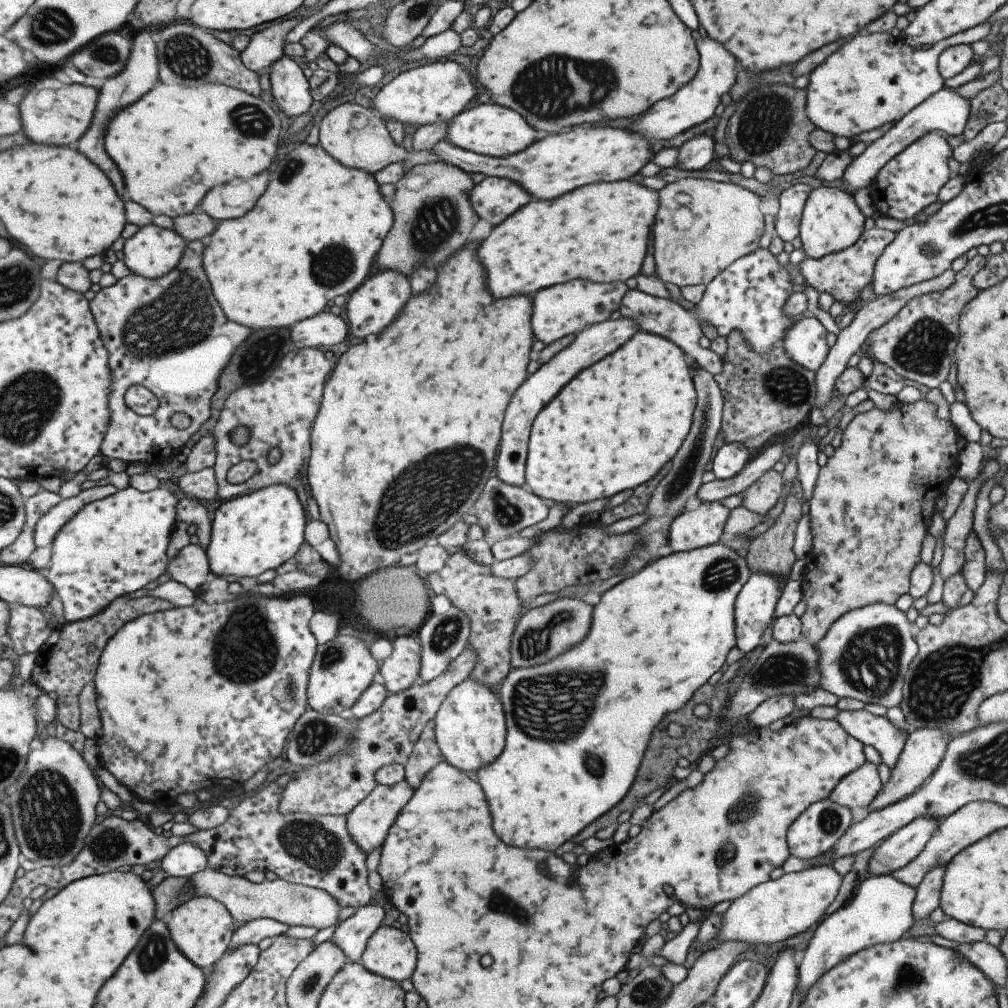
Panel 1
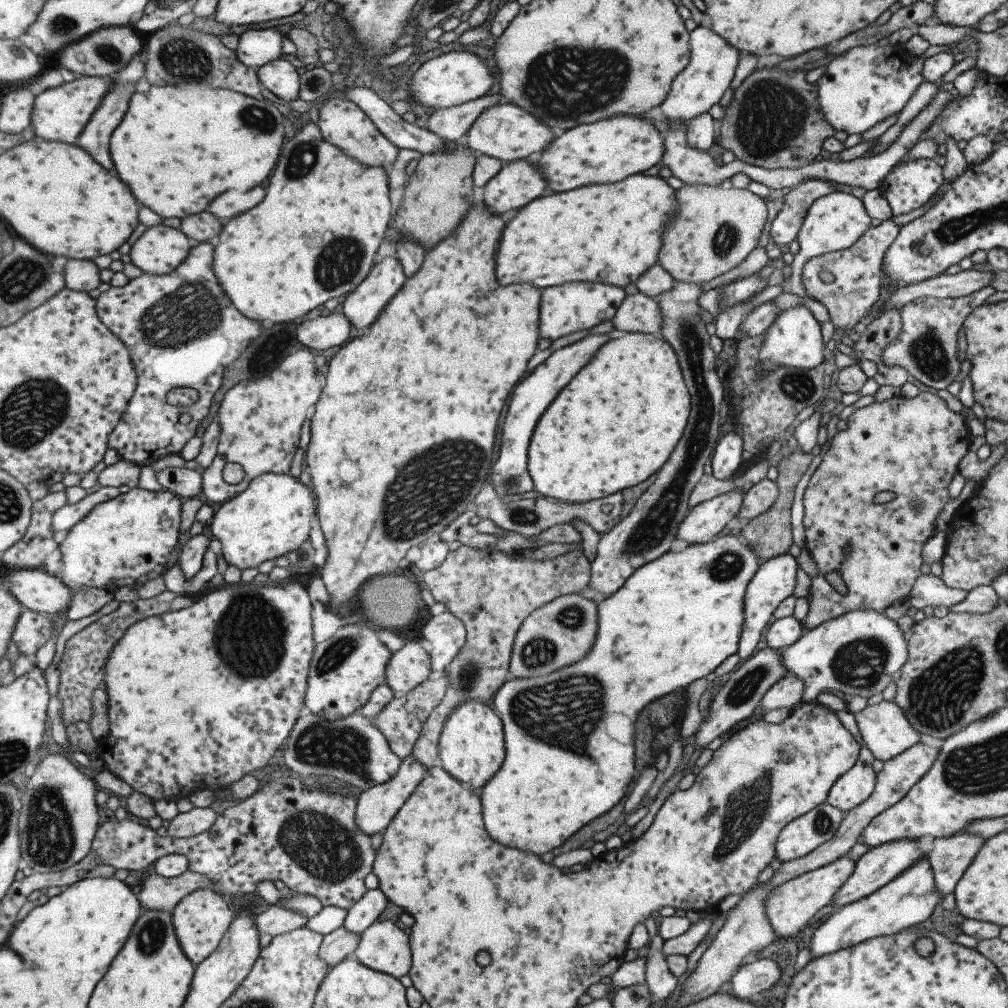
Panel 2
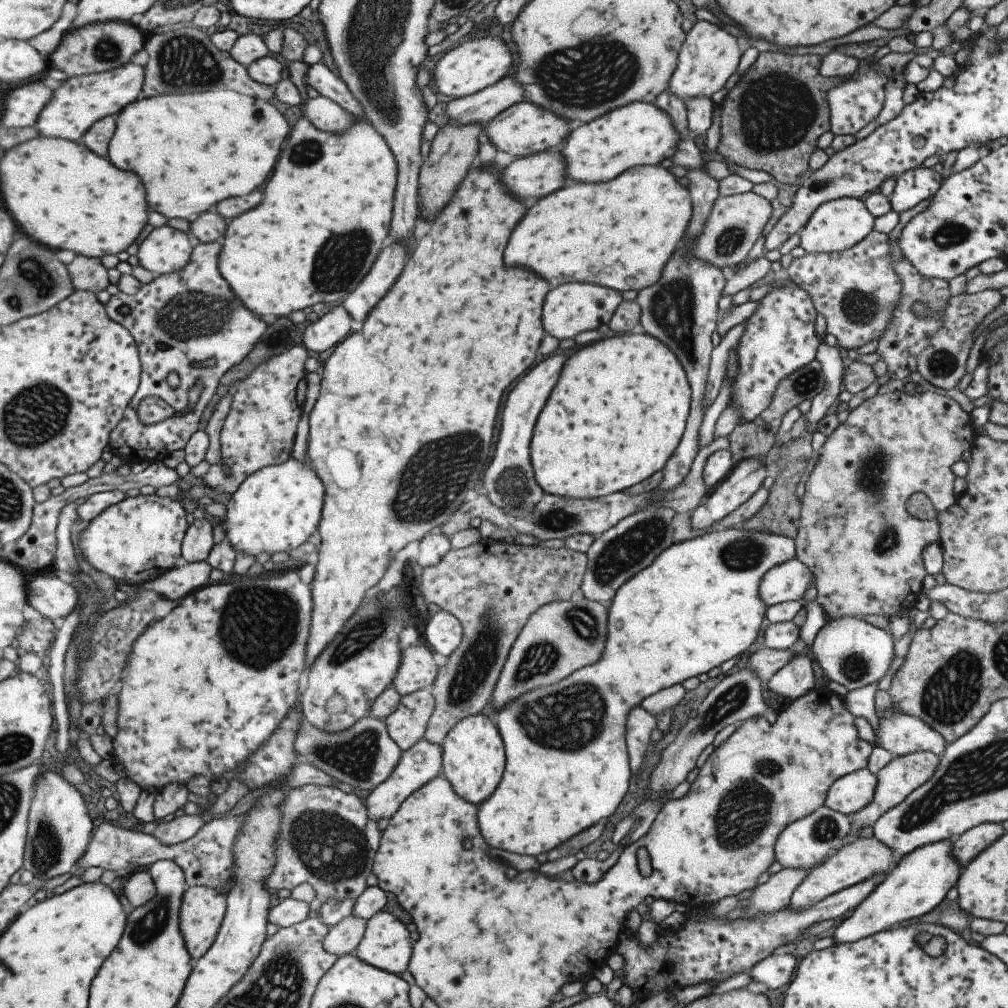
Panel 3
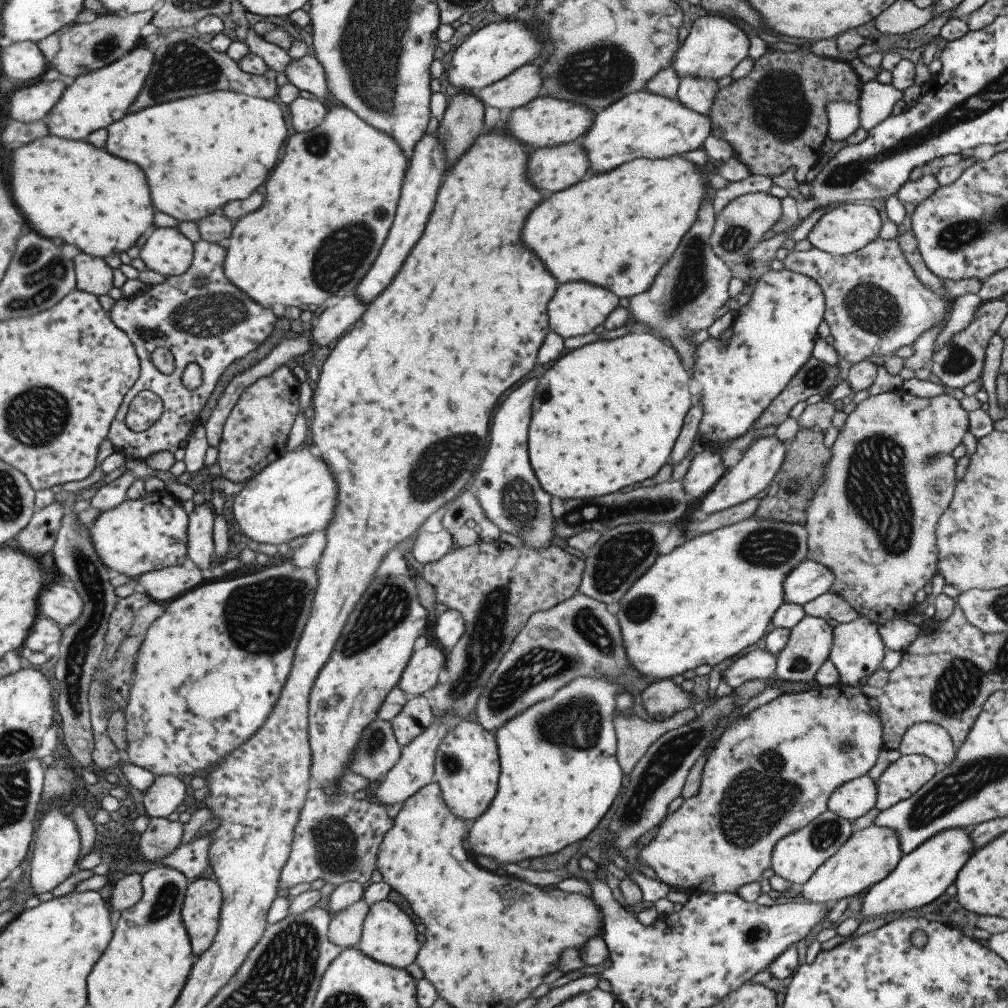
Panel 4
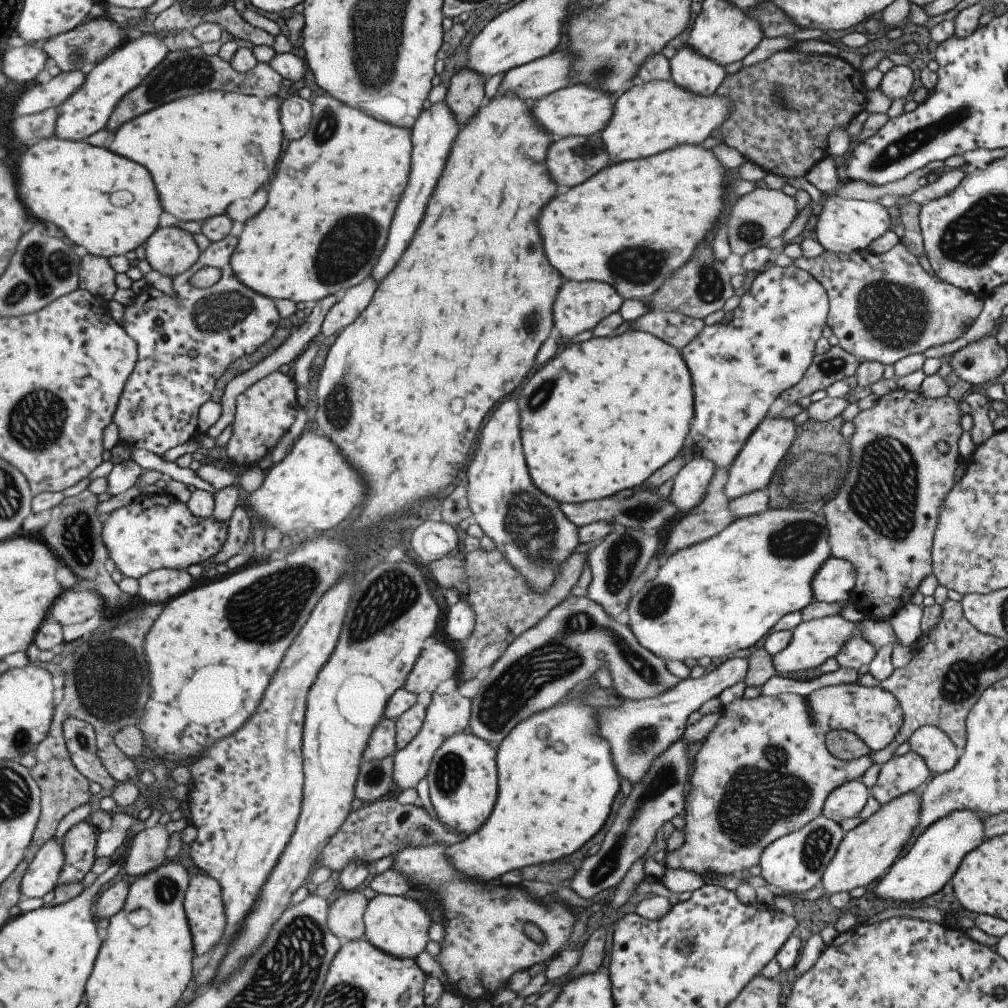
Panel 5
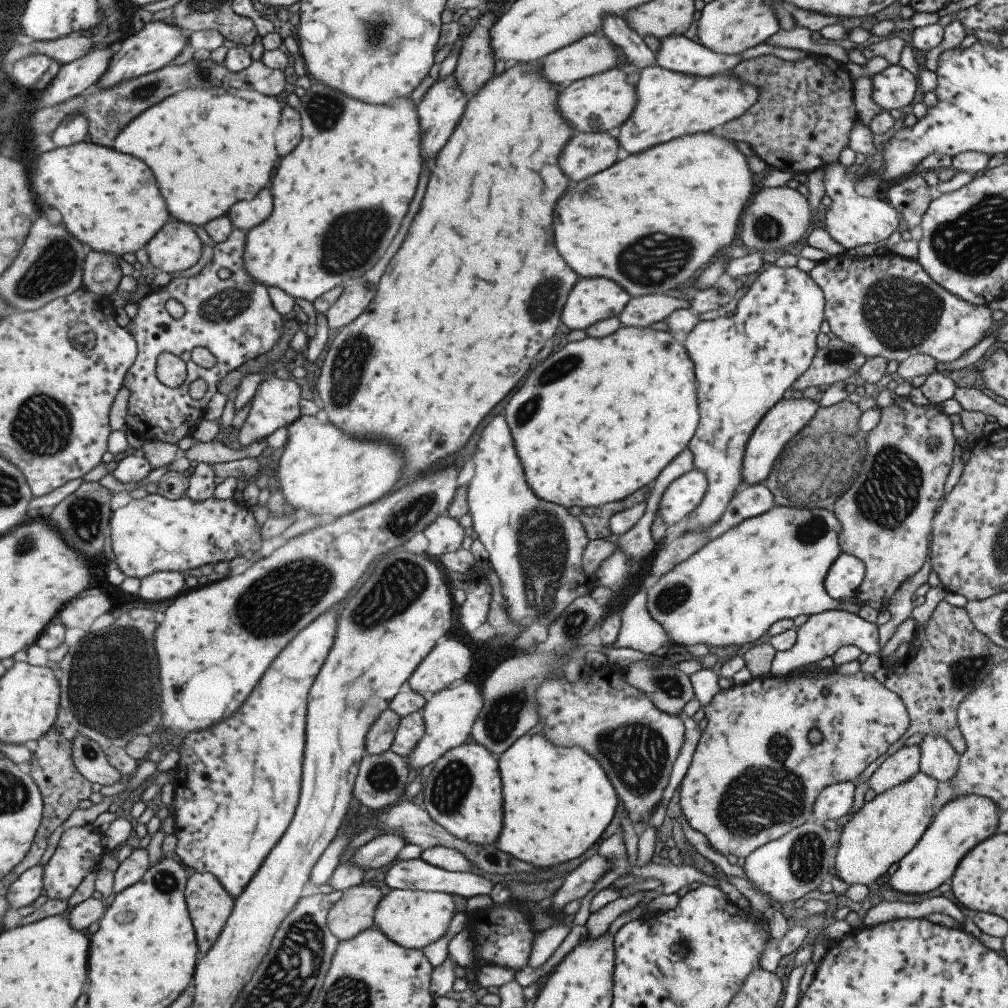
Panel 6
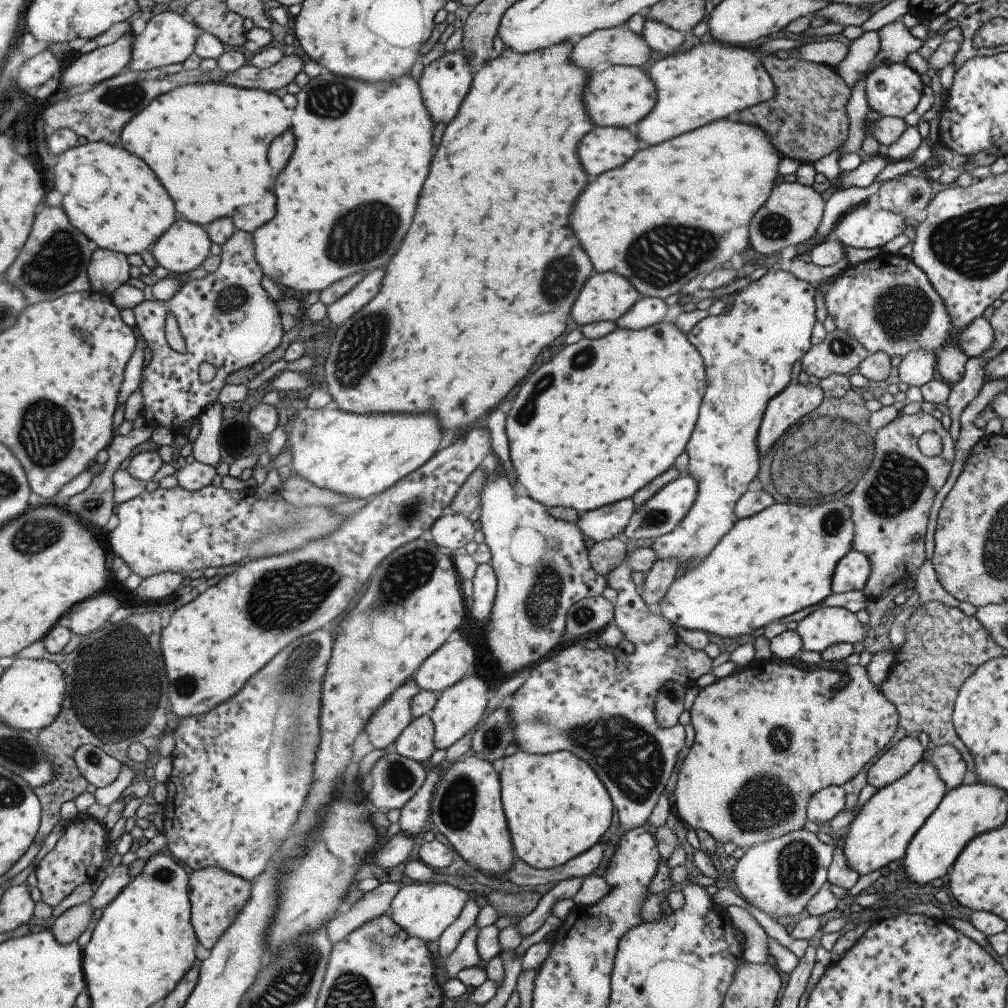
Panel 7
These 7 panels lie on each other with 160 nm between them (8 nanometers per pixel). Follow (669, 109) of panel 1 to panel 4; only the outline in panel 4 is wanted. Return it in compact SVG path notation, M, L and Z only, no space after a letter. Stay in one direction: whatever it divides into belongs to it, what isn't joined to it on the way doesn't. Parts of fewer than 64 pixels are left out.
M705 14L697 17L685 38L685 41L674 54L671 65L678 78L682 76L703 77L717 80L723 78L747 57L749 39L731 20L720 14Z

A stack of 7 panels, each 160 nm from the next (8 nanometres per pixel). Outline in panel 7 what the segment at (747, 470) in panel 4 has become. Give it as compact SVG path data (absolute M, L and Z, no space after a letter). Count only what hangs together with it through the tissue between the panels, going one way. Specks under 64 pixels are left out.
M789 384L767 402L755 444L757 454L765 456L775 440L791 426L818 409L824 400L821 388L813 384Z

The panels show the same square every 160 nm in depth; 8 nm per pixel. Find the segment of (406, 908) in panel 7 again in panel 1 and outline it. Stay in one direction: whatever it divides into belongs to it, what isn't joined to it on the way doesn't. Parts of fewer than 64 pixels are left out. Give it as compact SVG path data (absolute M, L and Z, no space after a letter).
M379 925L367 939L360 959L365 970L401 982L410 978L416 956L416 948L408 934L392 925Z

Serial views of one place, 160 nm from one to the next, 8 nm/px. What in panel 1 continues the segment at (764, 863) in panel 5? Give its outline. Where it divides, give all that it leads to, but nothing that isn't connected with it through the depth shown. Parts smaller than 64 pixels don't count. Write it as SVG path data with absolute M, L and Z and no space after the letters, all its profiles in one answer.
M828 798L810 804L787 827L785 842L792 857L807 860L819 857L831 848L851 824L849 809L831 802Z

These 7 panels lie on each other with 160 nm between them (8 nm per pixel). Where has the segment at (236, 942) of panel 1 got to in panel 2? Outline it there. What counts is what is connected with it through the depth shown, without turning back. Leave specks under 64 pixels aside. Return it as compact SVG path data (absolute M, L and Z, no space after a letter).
M269 905L263 912L257 912L256 923L260 934L270 934L274 937L302 927L307 919L303 913L281 905Z

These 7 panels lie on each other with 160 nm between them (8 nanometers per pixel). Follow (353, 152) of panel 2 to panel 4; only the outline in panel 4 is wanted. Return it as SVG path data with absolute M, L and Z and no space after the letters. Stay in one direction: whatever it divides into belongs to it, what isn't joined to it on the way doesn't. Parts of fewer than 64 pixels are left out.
M296 97L289 104L291 128L296 133L304 133L315 128L324 119L326 106L317 100Z

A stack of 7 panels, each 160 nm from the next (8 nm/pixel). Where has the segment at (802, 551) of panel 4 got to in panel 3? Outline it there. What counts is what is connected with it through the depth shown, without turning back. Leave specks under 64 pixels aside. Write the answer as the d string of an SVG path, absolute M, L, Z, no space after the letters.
M747 529L707 530L690 540L669 545L653 559L653 562L647 568L626 580L617 589L616 595L611 599L611 606L607 609L607 636L603 654L601 654L597 664L575 670L565 680L561 680L553 686L531 690L531 692L519 696L517 700L508 702L497 712L491 713L493 723L497 727L503 743L505 766L495 790L476 808L478 832L481 832L481 838L485 840L485 844L491 846L491 848L513 852L513 854L542 858L547 851L569 840L583 829L601 820L607 820L608 816L611 816L615 808L619 806L621 798L625 796L625 792L629 788L629 777L632 774L628 765L628 752L624 739L628 710L632 709L632 706L639 705L644 698L655 694L657 691L674 684L680 684L686 678L696 677L697 674L702 672L707 673L711 668L719 667L725 660L735 658L735 656L745 652L749 648L749 644L757 638L759 626L761 626L765 614L766 604L761 600L758 593L761 577L770 568L791 560L794 556L794 539L788 536Z

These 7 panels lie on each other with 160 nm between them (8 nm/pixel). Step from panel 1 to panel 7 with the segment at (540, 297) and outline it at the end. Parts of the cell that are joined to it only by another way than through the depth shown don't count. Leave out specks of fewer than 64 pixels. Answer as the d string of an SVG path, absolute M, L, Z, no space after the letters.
M592 273L571 306L571 318L577 327L597 321L618 320L640 295L619 274Z

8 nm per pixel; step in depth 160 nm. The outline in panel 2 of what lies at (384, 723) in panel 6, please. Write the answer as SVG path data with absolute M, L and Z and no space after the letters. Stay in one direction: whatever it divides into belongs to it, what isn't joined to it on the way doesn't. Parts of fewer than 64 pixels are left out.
M309 712L301 715L293 727L283 751L283 762L301 778L323 774L363 792L369 786L389 780L397 772L400 758L390 750L373 720L361 713L353 712L339 720L328 721Z

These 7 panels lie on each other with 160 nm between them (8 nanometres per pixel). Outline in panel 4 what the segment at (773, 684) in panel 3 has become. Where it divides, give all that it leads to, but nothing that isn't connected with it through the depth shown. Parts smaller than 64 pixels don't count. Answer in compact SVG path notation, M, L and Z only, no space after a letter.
M809 615L803 616L793 628L787 639L787 644L776 654L774 675L779 680L789 682L809 682L817 669L828 658L832 645L832 627L825 620Z

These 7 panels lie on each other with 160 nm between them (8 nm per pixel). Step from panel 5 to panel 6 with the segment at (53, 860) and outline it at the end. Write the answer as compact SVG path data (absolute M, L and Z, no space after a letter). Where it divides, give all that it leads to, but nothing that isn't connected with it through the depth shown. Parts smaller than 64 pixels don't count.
M36 866L24 872L10 887L7 900L11 908L33 905L43 894L44 866Z

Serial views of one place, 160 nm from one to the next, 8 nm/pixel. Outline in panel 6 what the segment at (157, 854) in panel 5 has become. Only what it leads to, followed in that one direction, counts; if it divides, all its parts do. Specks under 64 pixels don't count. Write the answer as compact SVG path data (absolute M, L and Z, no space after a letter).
M146 848L134 849L114 873L112 896L116 896L126 888L136 885L152 865Z

